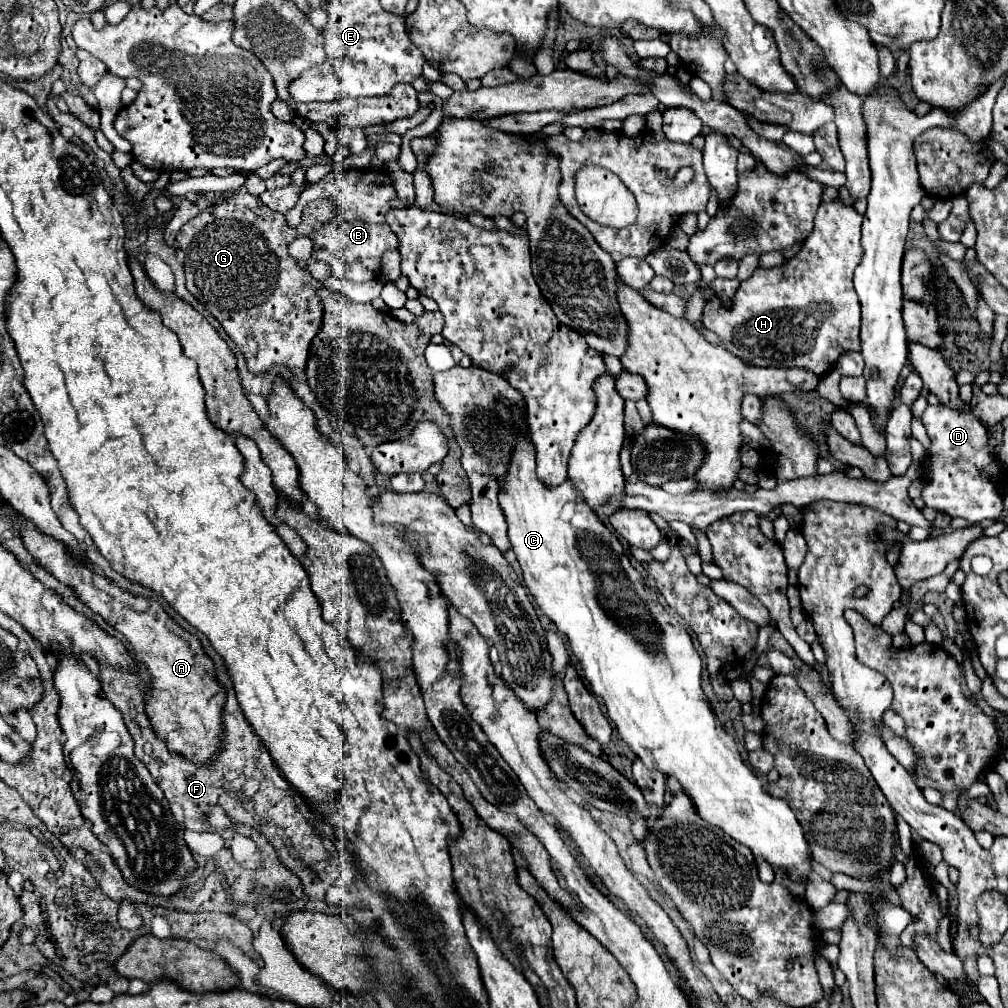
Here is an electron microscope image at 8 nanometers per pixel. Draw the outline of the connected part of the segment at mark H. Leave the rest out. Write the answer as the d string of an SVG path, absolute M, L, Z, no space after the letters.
M840 201L822 203L814 219L814 231L808 235L798 255L780 267L758 267L750 279L740 283L738 291L730 299L730 307L724 307L720 297L714 297L708 307L704 307L704 323L708 323L708 331L722 339L726 351L740 359L748 359L752 365L806 367L816 375L830 373L842 353L860 351L860 299L856 299L856 291L852 287L854 269L864 255L860 245L860 227L862 215L856 213L854 207L844 207Z

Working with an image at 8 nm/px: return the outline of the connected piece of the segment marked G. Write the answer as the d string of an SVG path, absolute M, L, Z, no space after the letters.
M236 193L222 203L208 205L178 231L176 245L186 253L188 291L240 347L252 373L262 373L272 365L306 367L310 341L322 325L324 307L316 295L322 283L298 267L288 253L288 243L296 237L312 235L340 213L342 207L338 203L318 199L306 205L300 227L292 229L282 213L272 211L258 197Z

